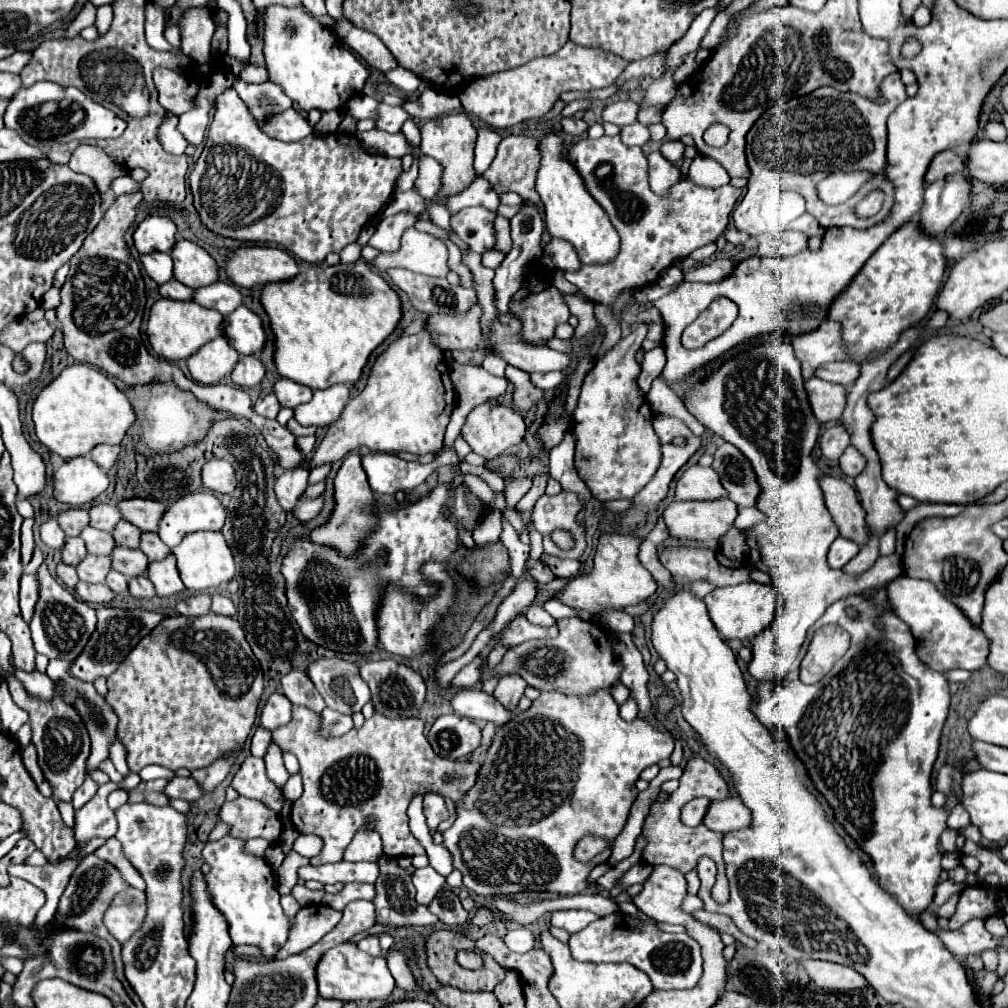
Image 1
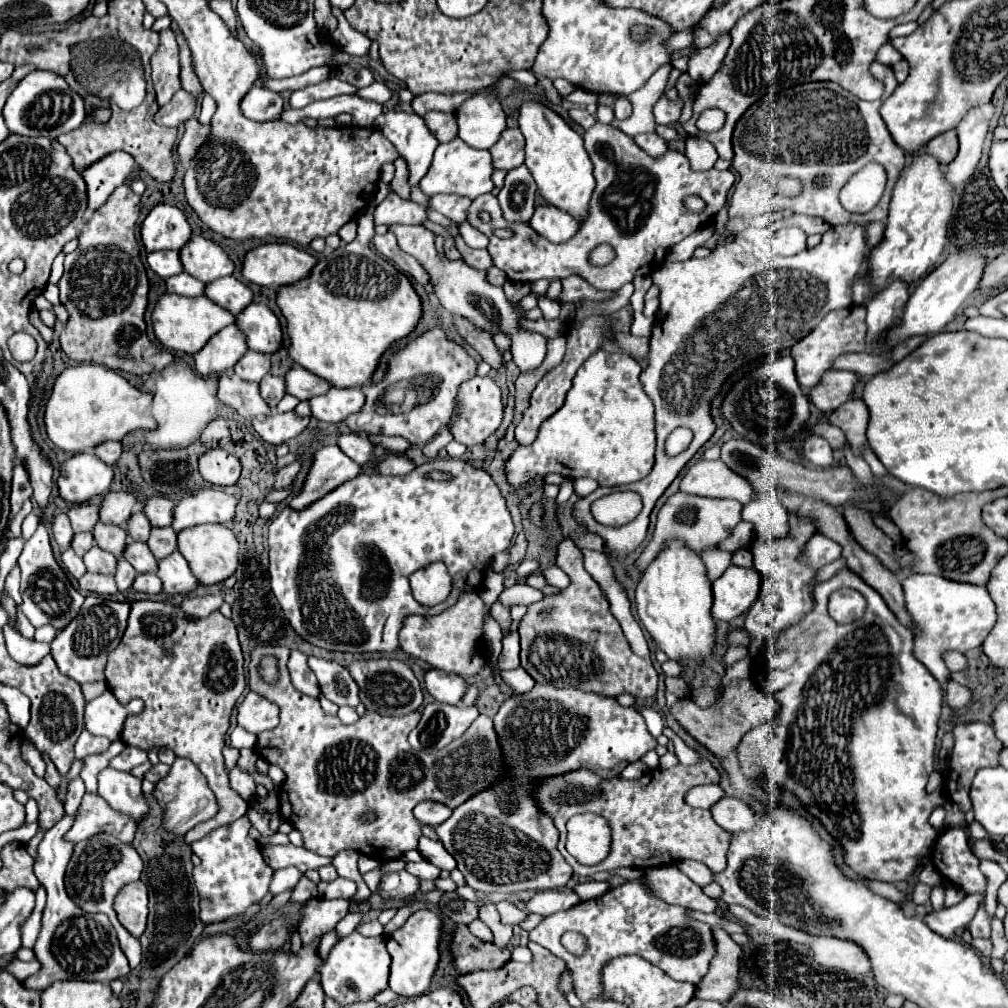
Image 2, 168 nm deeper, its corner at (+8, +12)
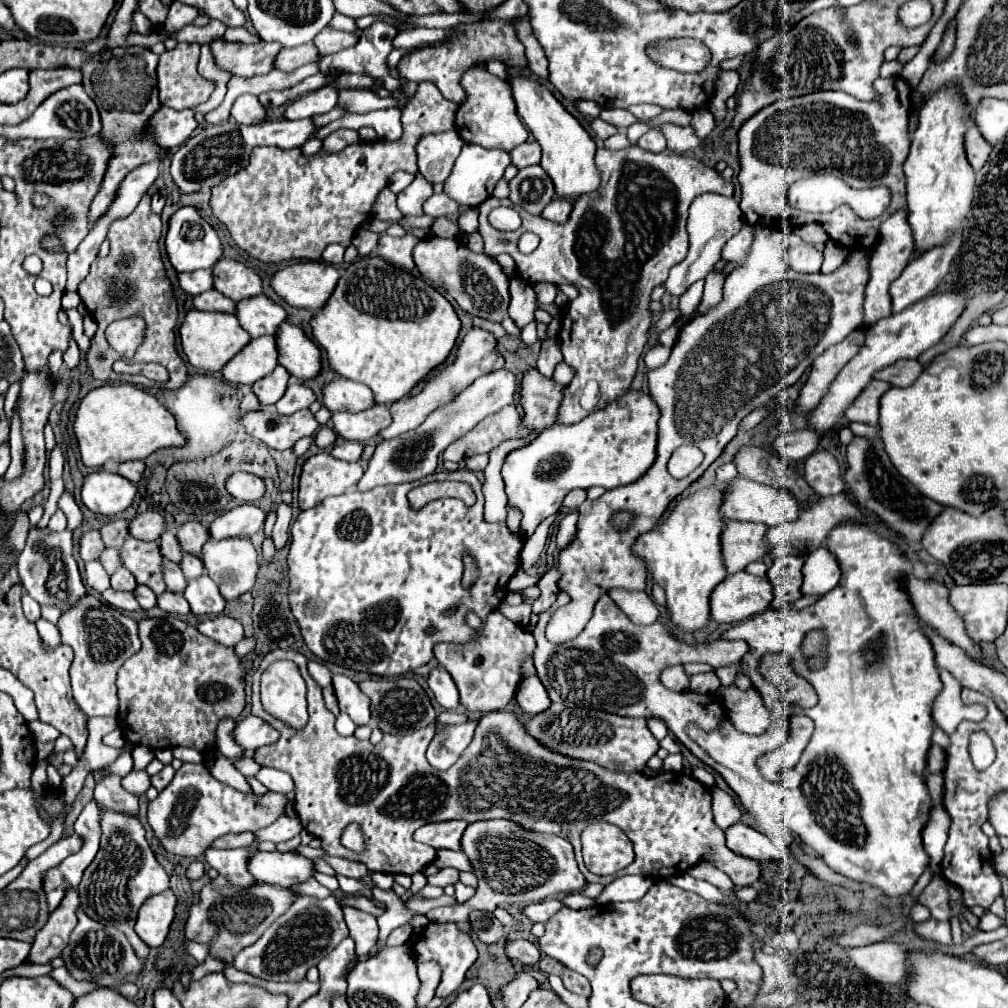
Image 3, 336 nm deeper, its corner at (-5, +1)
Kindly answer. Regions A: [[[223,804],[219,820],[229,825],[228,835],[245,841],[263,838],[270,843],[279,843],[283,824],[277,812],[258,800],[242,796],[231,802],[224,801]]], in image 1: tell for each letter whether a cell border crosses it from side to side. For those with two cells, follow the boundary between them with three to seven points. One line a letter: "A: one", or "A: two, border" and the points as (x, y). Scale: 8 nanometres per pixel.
A: one

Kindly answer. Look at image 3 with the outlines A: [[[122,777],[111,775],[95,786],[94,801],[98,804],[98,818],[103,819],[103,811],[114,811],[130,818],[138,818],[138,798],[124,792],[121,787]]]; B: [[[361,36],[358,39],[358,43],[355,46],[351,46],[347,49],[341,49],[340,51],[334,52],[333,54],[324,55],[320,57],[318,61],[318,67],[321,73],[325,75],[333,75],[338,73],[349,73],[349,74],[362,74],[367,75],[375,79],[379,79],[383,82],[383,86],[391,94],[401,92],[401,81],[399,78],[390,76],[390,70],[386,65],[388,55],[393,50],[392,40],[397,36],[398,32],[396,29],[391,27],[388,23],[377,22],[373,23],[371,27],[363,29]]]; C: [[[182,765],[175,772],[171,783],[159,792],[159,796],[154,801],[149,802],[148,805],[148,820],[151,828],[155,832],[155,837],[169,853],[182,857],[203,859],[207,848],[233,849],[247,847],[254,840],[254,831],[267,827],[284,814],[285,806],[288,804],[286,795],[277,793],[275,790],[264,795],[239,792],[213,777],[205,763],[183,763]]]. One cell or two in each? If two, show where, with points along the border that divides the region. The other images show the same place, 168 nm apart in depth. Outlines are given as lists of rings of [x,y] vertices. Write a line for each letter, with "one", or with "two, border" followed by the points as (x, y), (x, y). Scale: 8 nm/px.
A: one
B: one
C: two, border (252, 833), (250, 831), (243, 831), (222, 834), (215, 838), (208, 845), (209, 847)

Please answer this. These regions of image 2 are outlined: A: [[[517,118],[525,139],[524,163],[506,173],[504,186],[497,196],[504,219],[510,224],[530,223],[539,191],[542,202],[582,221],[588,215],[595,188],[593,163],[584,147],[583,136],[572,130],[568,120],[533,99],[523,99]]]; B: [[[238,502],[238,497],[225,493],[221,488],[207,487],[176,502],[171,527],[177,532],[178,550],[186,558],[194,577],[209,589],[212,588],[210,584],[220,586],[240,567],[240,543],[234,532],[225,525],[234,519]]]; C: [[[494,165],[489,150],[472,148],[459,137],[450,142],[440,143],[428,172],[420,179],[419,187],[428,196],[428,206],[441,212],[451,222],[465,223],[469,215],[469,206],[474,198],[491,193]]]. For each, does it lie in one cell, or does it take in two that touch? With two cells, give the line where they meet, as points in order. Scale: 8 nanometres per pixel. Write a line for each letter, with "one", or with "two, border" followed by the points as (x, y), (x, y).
A: two, border (524, 162), (535, 181), (537, 190)
B: two, border (224, 524), (220, 522), (201, 523), (184, 527), (177, 532)
C: two, border (428, 197), (438, 192), (458, 193), (464, 195), (470, 201)

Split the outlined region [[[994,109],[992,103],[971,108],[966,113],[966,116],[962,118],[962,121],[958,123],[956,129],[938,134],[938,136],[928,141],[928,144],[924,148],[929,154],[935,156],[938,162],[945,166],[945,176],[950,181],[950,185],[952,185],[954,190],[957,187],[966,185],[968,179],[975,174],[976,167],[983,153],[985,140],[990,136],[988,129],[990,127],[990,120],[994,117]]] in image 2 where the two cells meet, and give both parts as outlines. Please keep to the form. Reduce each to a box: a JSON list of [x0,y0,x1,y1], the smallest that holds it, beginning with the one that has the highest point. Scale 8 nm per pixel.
[[945,103,994,190],[924,129,959,165]]

